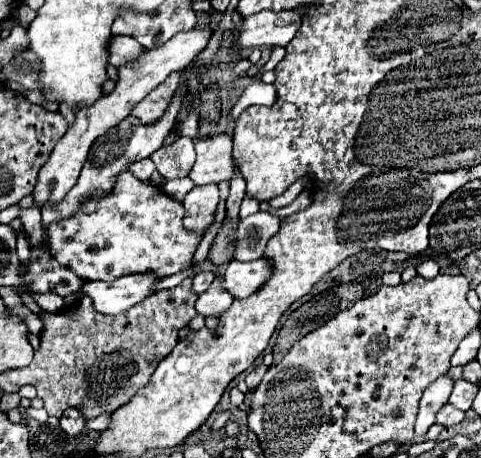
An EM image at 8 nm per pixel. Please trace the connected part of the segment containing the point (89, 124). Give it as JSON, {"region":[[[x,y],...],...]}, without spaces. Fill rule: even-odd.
{"region":[[[193,29],[193,31],[177,33],[165,45],[161,45],[157,49],[147,49],[139,59],[129,61],[127,65],[119,67],[121,81],[117,81],[115,91],[109,95],[103,95],[93,105],[81,105],[81,111],[77,111],[77,115],[75,115],[73,127],[69,127],[67,133],[57,141],[49,161],[39,171],[37,185],[35,185],[35,205],[41,207],[47,201],[53,201],[53,203],[61,201],[67,195],[67,191],[75,185],[79,171],[87,159],[91,143],[97,137],[101,137],[105,131],[109,131],[113,125],[117,125],[121,119],[125,119],[131,113],[131,109],[135,107],[135,103],[141,101],[159,83],[163,83],[171,73],[185,71],[195,61],[197,53],[207,47],[209,39],[211,39],[209,29]]]}

